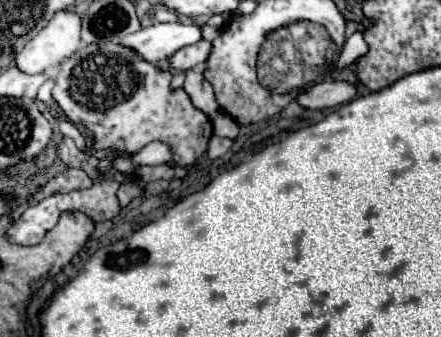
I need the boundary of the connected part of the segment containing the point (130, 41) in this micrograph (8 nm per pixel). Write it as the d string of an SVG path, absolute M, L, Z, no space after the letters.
M156 22L150 28L142 28L132 36L120 40L126 48L132 48L140 58L148 60L150 64L158 64L170 58L176 50L196 44L202 38L198 26L184 26L184 24L160 24Z

